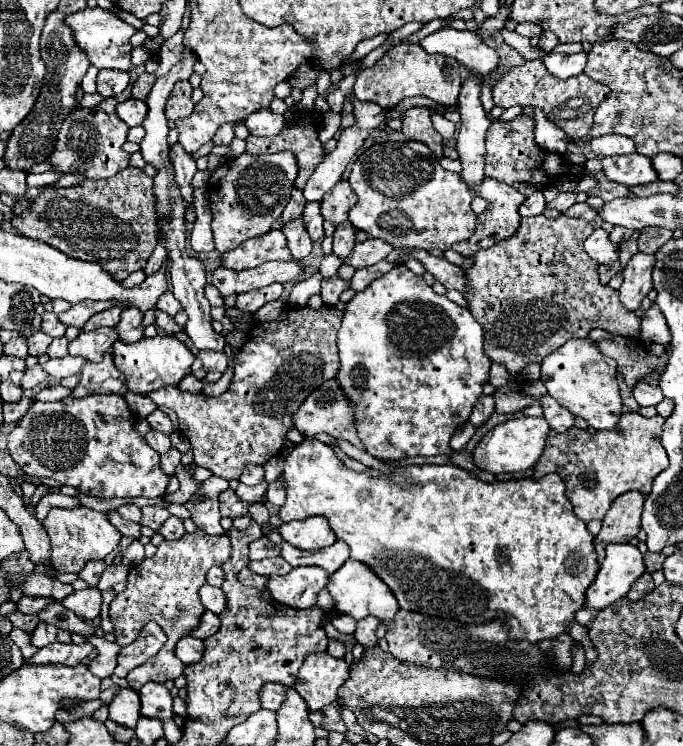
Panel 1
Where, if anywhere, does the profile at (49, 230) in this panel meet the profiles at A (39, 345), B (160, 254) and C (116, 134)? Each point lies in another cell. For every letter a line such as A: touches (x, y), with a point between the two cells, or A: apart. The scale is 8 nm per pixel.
A: apart
B: touches (152, 252)
C: touches (106, 178)

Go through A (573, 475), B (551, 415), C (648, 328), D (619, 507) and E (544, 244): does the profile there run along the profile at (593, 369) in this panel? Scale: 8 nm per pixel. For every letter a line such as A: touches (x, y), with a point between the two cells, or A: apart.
A: touches (613, 427)
B: touches (561, 405)
C: apart
D: apart
E: touches (562, 345)

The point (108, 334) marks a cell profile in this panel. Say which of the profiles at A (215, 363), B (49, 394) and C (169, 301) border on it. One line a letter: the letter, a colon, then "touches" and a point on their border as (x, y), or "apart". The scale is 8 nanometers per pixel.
A: apart
B: apart
C: apart

